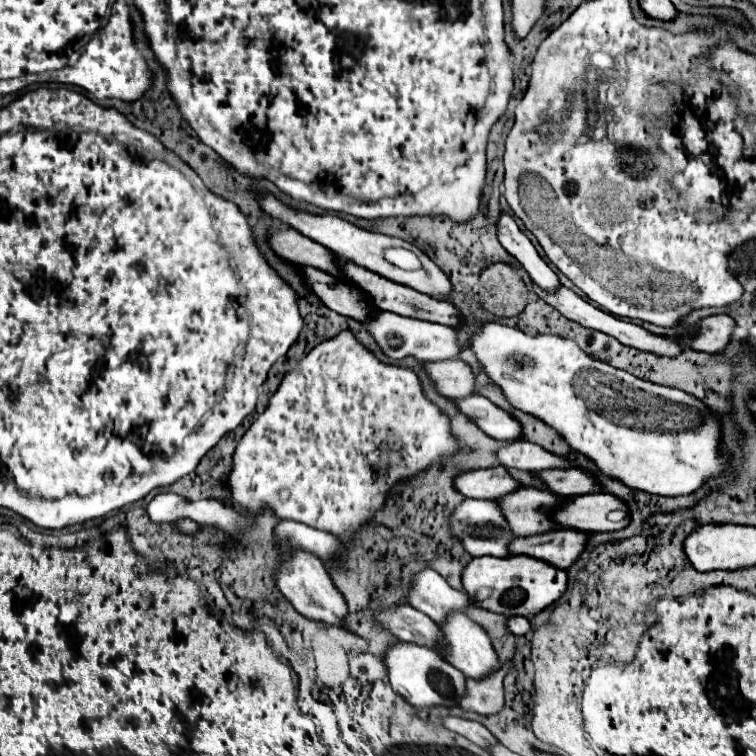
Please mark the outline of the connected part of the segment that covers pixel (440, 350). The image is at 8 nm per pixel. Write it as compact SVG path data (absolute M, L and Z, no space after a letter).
M379 312L373 322L365 324L365 328L379 342L381 350L393 360L401 360L405 356L415 356L425 362L439 362L439 360L459 358L461 350L463 350L463 344L459 342L459 336L453 328L435 324L435 322L423 322L417 318L405 318L405 316L399 316L393 312Z

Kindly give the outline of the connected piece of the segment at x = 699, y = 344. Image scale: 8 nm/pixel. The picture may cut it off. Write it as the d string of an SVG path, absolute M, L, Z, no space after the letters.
M729 314L709 316L709 318L701 320L699 326L693 328L691 346L695 350L719 354L731 344L731 336L733 336L735 328L737 328L737 324Z

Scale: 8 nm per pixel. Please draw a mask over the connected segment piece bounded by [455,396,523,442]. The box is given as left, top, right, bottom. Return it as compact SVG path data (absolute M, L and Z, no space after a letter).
M469 396L469 398L459 398L455 402L473 422L477 422L477 426L485 434L505 442L519 440L519 432L523 432L519 428L519 420L515 420L507 410L495 406L489 398Z

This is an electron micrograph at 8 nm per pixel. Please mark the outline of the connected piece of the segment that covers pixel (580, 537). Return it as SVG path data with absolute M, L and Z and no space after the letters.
M559 528L539 536L515 538L509 546L513 554L525 554L545 560L557 568L569 568L585 552L591 534L575 532L573 528Z

